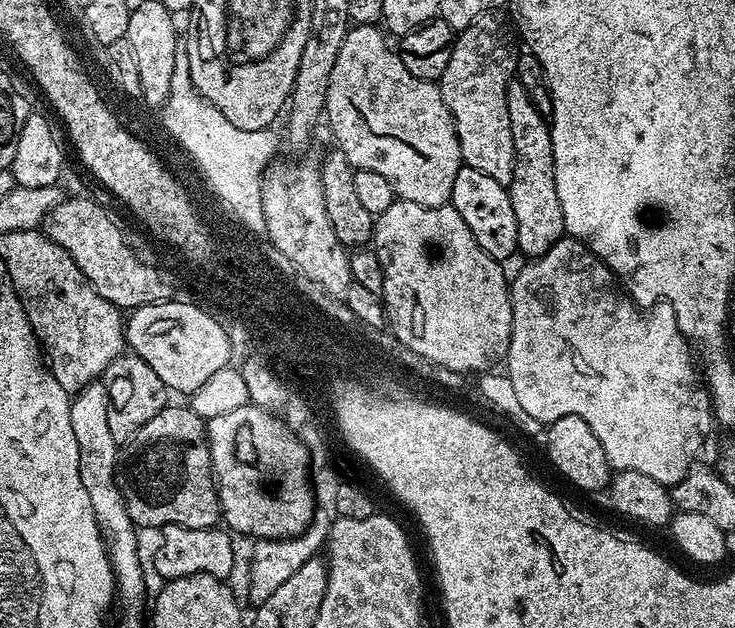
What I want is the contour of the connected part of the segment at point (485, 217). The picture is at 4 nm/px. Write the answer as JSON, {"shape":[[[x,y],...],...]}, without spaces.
{"shape":[[[462,166],[458,170],[458,178],[454,178],[451,206],[462,214],[462,222],[470,226],[470,234],[496,260],[508,262],[508,259],[518,252],[518,222],[514,219],[514,206],[510,206],[510,194],[507,187],[494,178],[482,174],[482,170]]]}

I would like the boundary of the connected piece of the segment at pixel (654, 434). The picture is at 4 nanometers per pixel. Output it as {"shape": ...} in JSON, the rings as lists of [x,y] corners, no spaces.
{"shape":[[[565,235],[563,240],[554,242],[546,254],[529,259],[528,264],[515,277],[510,280],[512,293],[512,337],[506,357],[506,373],[519,404],[531,417],[541,421],[544,426],[552,424],[558,418],[566,414],[574,414],[582,418],[594,430],[598,442],[602,442],[602,450],[606,450],[606,458],[611,462],[616,472],[626,470],[638,470],[638,474],[646,474],[646,478],[654,478],[654,482],[662,482],[665,486],[671,486],[679,482],[690,470],[692,464],[697,463],[700,447],[704,444],[704,438],[714,429],[714,417],[712,415],[712,397],[708,395],[707,387],[694,363],[694,352],[689,341],[684,339],[678,330],[678,322],[674,310],[669,304],[659,303],[651,308],[650,314],[641,310],[634,301],[623,291],[617,290],[618,281],[609,268],[594,255],[591,250],[580,240],[570,235]]]}

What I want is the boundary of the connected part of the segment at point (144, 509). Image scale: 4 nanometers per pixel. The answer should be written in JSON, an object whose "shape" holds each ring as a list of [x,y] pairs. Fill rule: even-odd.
{"shape":[[[176,402],[169,403],[142,430],[123,445],[118,452],[116,466],[118,490],[122,490],[122,498],[126,502],[126,510],[137,529],[153,528],[159,530],[167,524],[186,526],[194,530],[214,528],[221,523],[220,499],[216,493],[216,482],[212,475],[212,459],[208,449],[208,430],[204,417],[190,406],[184,408]]]}

